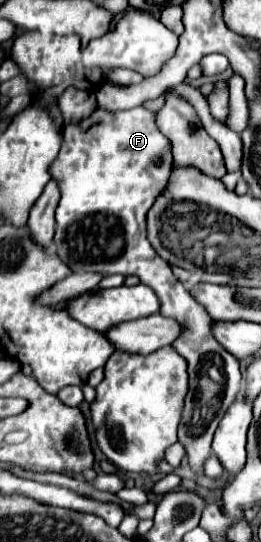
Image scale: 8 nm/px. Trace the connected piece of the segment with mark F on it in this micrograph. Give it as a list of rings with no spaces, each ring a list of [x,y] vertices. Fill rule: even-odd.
[[[97,107],[87,119],[71,125],[63,125],[63,139],[61,139],[61,151],[51,165],[51,179],[59,179],[59,207],[57,207],[57,225],[55,225],[55,245],[57,255],[71,267],[73,273],[103,273],[103,275],[137,275],[143,285],[151,287],[155,295],[159,297],[159,313],[167,315],[171,319],[179,319],[183,323],[183,335],[171,343],[183,359],[187,359],[187,373],[189,373],[189,391],[185,395],[183,403],[183,419],[179,421],[179,443],[187,451],[189,467],[195,475],[203,473],[203,463],[207,457],[211,457],[211,441],[213,433],[231,407],[231,403],[237,399],[239,393],[239,361],[225,351],[211,335],[211,317],[207,315],[205,307],[199,305],[185,285],[171,273],[171,267],[167,261],[163,261],[145,235],[145,215],[147,209],[153,205],[157,195],[167,187],[167,179],[173,167],[173,155],[171,155],[171,143],[167,137],[161,135],[161,131],[155,125],[155,115],[145,107],[135,107],[127,111],[103,111]]]

